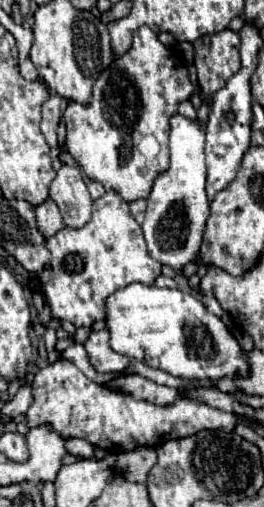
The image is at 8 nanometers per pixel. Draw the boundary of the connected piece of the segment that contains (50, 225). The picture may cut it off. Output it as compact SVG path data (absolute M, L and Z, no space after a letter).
M44 201L42 205L36 207L36 223L38 223L38 229L40 233L48 239L52 235L56 235L62 227L64 227L64 221L62 221L62 215L60 215L60 209L56 207L54 201Z

